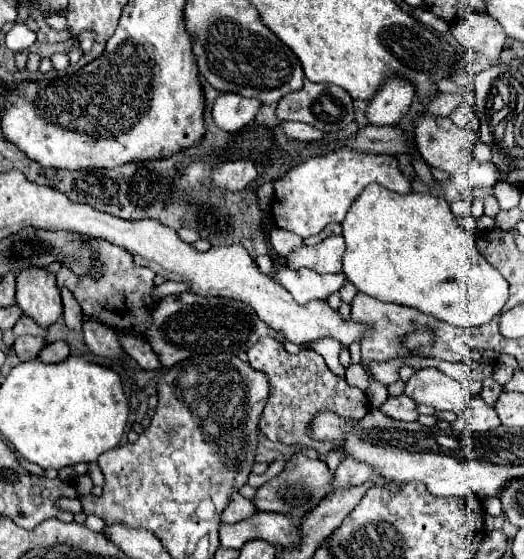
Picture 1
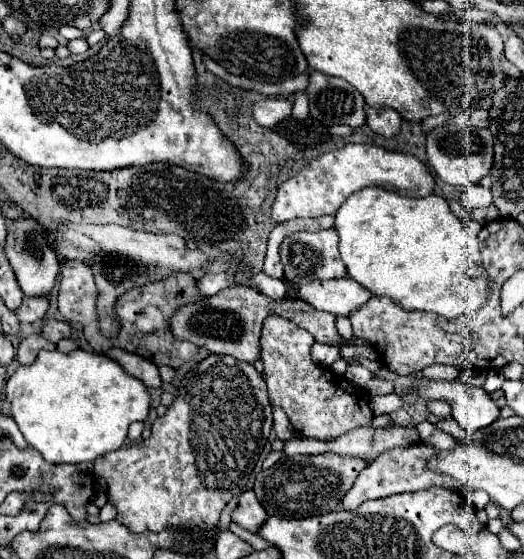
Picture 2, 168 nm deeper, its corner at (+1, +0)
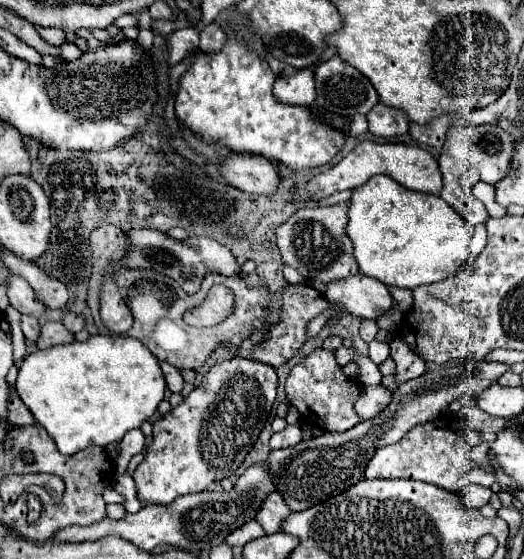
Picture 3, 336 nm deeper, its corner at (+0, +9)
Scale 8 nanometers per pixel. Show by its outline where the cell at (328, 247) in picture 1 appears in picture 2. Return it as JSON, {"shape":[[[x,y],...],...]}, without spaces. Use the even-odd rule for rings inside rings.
{"shape":[[[335,228],[317,230],[317,232],[293,232],[285,236],[279,246],[281,262],[285,268],[285,278],[295,284],[305,284],[307,280],[323,280],[323,278],[343,278],[347,276],[345,264],[339,256],[339,238]]]}

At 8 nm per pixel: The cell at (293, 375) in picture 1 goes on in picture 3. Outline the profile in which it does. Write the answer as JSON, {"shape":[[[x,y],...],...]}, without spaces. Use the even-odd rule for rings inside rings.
{"shape":[[[314,349],[296,365],[296,373],[290,373],[286,385],[288,401],[298,409],[300,417],[306,423],[314,423],[314,427],[320,427],[324,431],[348,431],[360,423],[358,415],[354,413],[354,403],[360,397],[362,387],[358,381],[342,373],[342,367],[336,363],[332,351]]]}

